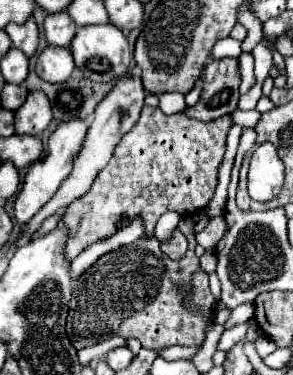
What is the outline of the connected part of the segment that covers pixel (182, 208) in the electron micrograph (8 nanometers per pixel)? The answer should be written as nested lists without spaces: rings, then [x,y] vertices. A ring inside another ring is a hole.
[[[147,107],[141,113],[141,119],[137,125],[121,139],[117,145],[117,151],[113,153],[111,161],[107,167],[97,175],[93,181],[93,187],[85,193],[85,197],[73,201],[67,209],[69,211],[69,227],[71,227],[71,237],[67,243],[67,257],[75,259],[89,243],[95,239],[105,239],[113,235],[127,219],[133,217],[143,217],[145,219],[145,233],[153,235],[157,219],[165,211],[177,211],[181,215],[195,215],[201,209],[207,207],[207,203],[213,197],[215,185],[217,185],[217,169],[221,165],[223,153],[225,153],[225,137],[231,127],[231,115],[229,117],[219,117],[217,121],[193,121],[183,117],[183,115],[163,115],[161,109]]]

